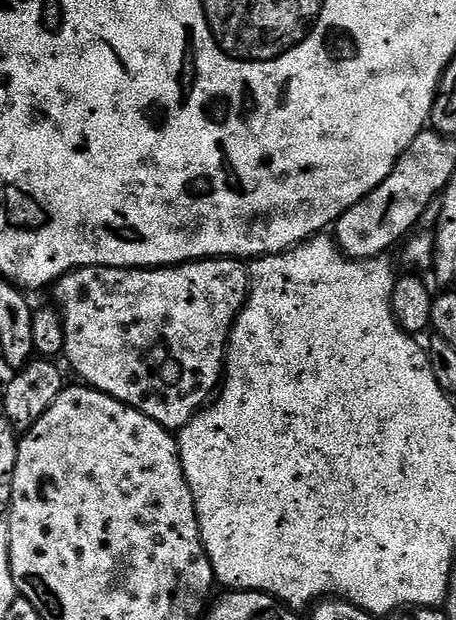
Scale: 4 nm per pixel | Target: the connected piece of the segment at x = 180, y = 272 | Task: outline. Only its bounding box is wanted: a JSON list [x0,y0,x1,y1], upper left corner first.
[55,258,249,430]

